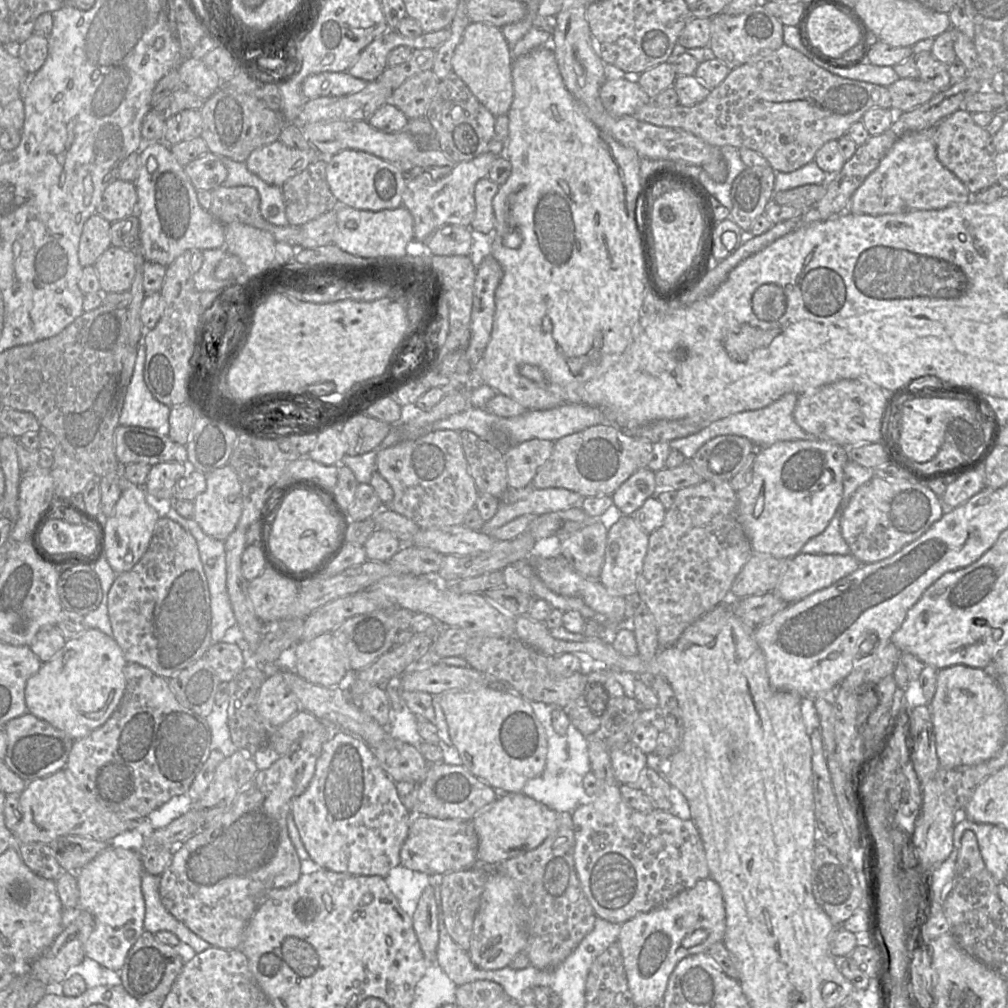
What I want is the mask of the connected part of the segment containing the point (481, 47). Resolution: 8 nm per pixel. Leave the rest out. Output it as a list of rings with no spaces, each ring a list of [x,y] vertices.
[[[482,22],[469,23],[454,50],[451,64],[452,71],[492,115],[497,117],[508,113],[513,100],[512,55],[501,29]]]

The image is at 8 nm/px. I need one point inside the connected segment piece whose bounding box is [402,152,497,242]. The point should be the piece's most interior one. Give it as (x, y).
(433, 202)

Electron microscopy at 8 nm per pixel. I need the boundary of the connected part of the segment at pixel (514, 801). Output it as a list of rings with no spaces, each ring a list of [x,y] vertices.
[[[501,794],[472,823],[478,836],[478,865],[495,866],[540,846],[558,827],[558,813],[524,794]]]

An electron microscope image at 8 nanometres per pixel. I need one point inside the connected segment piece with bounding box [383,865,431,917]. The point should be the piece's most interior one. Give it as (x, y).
(406, 885)

